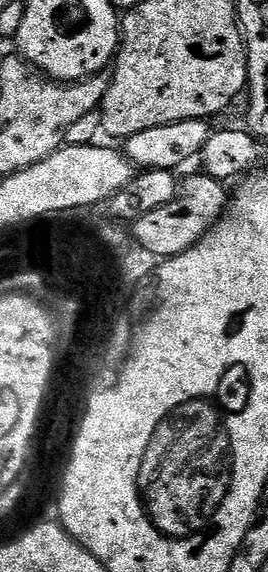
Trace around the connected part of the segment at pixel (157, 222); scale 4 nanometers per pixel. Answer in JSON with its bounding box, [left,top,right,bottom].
[133,172,229,258]

